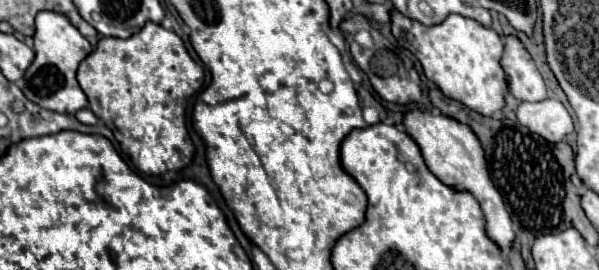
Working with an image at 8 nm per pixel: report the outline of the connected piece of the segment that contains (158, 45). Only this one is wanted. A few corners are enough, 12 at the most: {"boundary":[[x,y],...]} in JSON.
{"boundary":[[147,22],[79,64],[89,108],[139,172],[193,162],[203,86],[175,32]]}

